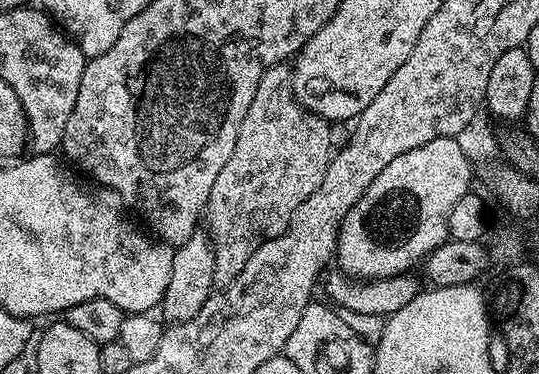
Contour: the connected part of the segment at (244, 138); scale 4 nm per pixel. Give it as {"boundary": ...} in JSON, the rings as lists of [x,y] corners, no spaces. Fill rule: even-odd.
{"boundary":[[[287,63],[276,64],[262,74],[262,82],[254,90],[254,102],[242,118],[234,154],[222,166],[208,199],[206,232],[214,249],[217,285],[229,284],[260,244],[283,234],[294,210],[322,186],[326,166],[334,155],[328,128],[329,121],[306,111],[296,101]]]}

